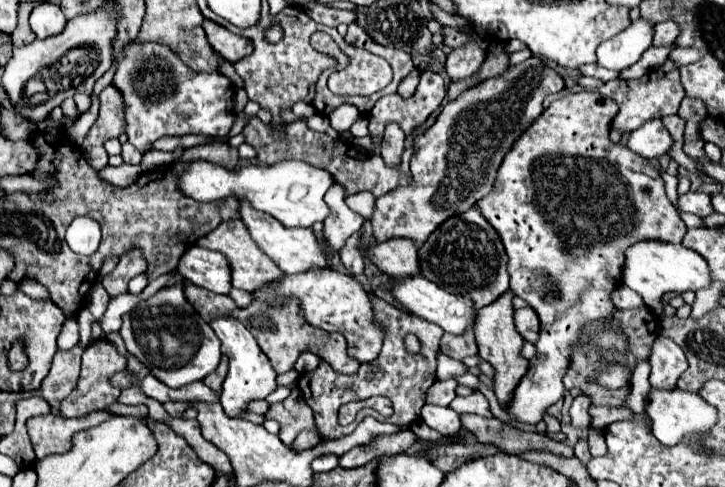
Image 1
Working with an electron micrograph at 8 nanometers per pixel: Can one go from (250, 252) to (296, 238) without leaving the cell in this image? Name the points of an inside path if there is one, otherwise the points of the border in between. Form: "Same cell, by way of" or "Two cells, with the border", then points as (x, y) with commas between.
Two cells, with the border (239, 218), (248, 228), (254, 243), (274, 261), (283, 271), (283, 274)

